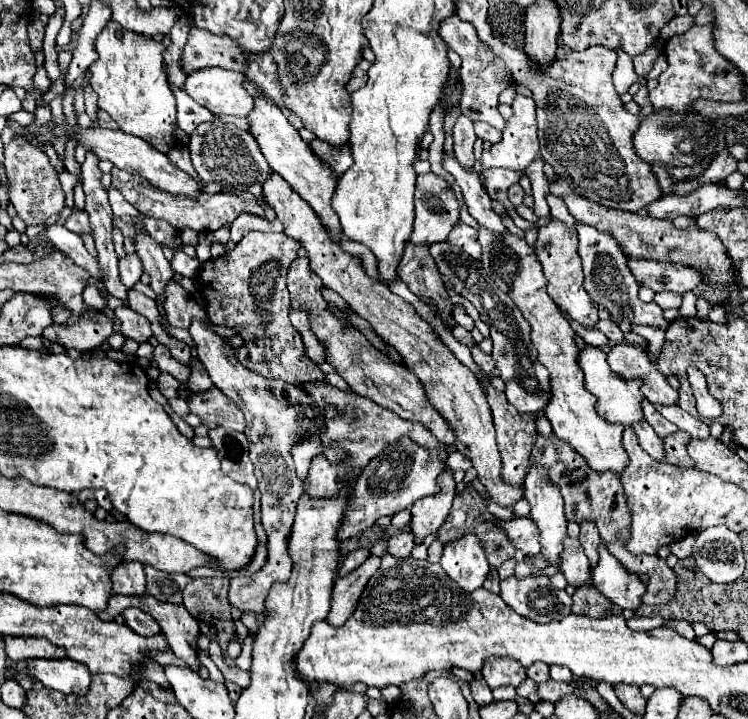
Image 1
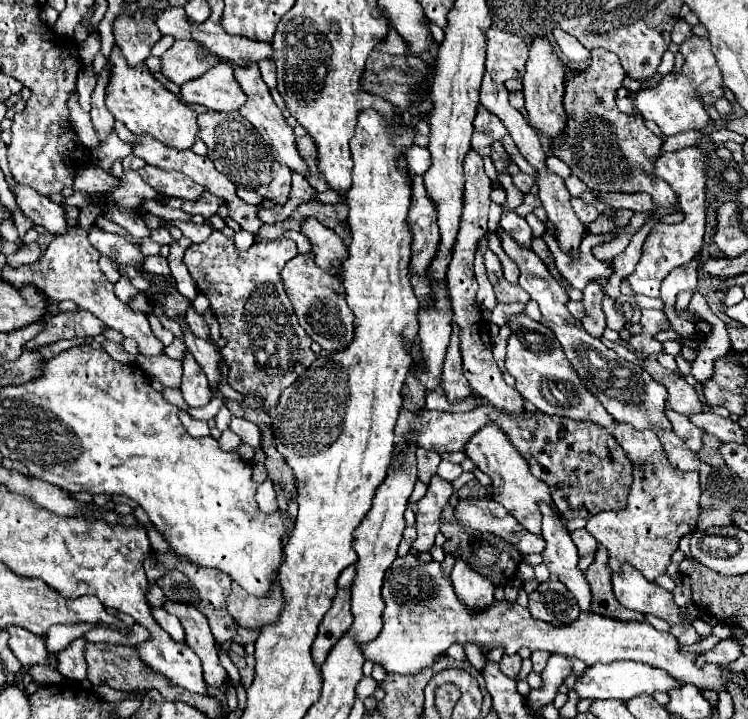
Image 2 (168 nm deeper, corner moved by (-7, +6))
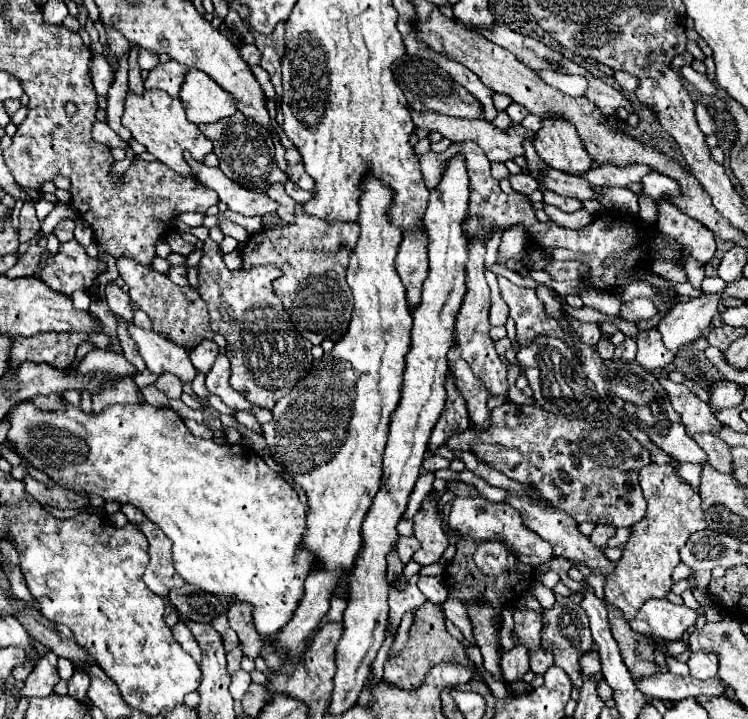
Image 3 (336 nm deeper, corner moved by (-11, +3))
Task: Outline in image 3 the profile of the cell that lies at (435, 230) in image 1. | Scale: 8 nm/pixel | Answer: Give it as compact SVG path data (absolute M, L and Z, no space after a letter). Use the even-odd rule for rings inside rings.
M424 227L414 233L404 233L400 243L400 251L396 257L396 273L400 275L406 287L408 307L416 309L420 303L422 283L428 275L428 237L424 235Z

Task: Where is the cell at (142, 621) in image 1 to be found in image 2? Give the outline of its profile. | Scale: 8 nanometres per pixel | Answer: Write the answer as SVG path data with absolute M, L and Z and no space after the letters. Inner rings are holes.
M152 608L152 614L154 614L154 620L170 634L172 640L176 640L176 642L184 640L184 630L182 630L180 620L176 616L168 614L164 608Z

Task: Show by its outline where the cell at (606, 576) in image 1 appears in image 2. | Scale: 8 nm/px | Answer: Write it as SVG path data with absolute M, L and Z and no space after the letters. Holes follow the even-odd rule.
M622 564L618 572L612 572L612 586L618 602L630 610L638 610L642 614L654 614L664 618L670 624L678 624L682 614L690 614L690 620L700 618L700 610L690 604L686 608L678 608L672 602L672 594L660 588L654 582L648 582L632 564Z

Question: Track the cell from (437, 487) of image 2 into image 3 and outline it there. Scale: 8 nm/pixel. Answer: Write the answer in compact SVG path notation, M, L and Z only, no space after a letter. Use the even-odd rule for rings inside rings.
M424 499L422 509L412 519L414 521L414 537L420 541L420 549L412 555L412 559L420 565L432 565L440 561L442 553L448 547L448 537L442 529L442 521L438 519L438 507L430 499Z

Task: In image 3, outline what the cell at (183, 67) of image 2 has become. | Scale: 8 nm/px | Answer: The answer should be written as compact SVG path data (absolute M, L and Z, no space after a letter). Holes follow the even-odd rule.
M168 61L164 65L160 63L148 73L144 87L146 89L162 89L170 97L178 97L180 83L184 81L184 71L186 71L186 67L176 63L176 61Z

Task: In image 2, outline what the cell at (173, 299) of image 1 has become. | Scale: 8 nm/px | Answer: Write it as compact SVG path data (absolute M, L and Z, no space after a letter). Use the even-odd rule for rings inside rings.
M190 304L188 312L186 312L186 320L188 320L192 332L194 332L198 338L208 340L208 324L206 324L206 320L204 320L204 314L200 314L200 312L194 308L194 304Z

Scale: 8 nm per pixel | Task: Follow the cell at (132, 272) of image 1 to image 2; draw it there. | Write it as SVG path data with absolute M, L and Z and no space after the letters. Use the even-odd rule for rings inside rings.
M146 256L144 262L142 262L142 272L166 276L166 274L170 274L170 268L168 268L166 258L162 258L162 256Z

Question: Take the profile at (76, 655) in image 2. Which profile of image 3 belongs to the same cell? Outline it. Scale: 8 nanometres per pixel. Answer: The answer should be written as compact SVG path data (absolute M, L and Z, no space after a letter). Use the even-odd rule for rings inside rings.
M74 671L72 679L68 681L68 695L74 697L76 701L84 701L88 683L90 683L90 679L88 679L88 675L84 675L84 671Z

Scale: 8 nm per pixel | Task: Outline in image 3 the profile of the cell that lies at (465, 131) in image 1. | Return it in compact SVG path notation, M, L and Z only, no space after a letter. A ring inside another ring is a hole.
M472 239L470 247L468 247L468 279L466 279L466 297L464 303L456 315L456 343L462 351L464 361L468 361L468 365L472 367L474 375L480 377L484 381L484 385L488 385L488 391L492 395L504 395L508 393L508 381L506 381L506 365L502 363L502 359L498 357L496 349L494 349L494 341L488 337L488 311L490 311L490 289L484 277L484 253L486 253L486 243L482 239Z

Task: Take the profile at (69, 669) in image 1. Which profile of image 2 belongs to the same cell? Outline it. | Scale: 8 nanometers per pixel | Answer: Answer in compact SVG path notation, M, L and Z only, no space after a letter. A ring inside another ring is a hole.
M8 628L8 632L10 632L8 644L24 666L32 664L50 666L50 654L46 650L46 642L42 636L32 636L32 632L24 628Z

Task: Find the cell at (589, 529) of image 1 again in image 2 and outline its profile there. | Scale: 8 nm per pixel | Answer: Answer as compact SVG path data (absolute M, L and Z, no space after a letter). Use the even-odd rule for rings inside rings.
M598 544L594 562L588 566L584 576L592 590L592 612L612 618L624 618L624 620L644 620L644 614L628 610L616 600L610 582L612 572L608 566L608 550L602 544Z

